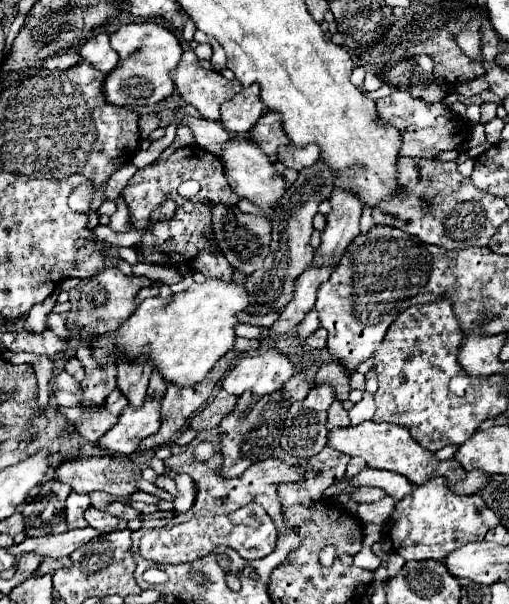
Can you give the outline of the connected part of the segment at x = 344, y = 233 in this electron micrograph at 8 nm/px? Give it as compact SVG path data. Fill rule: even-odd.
M335 189L331 195L333 211L327 215L327 227L321 233L321 245L315 249L317 267L337 267L349 243L359 235L361 201L353 193Z

